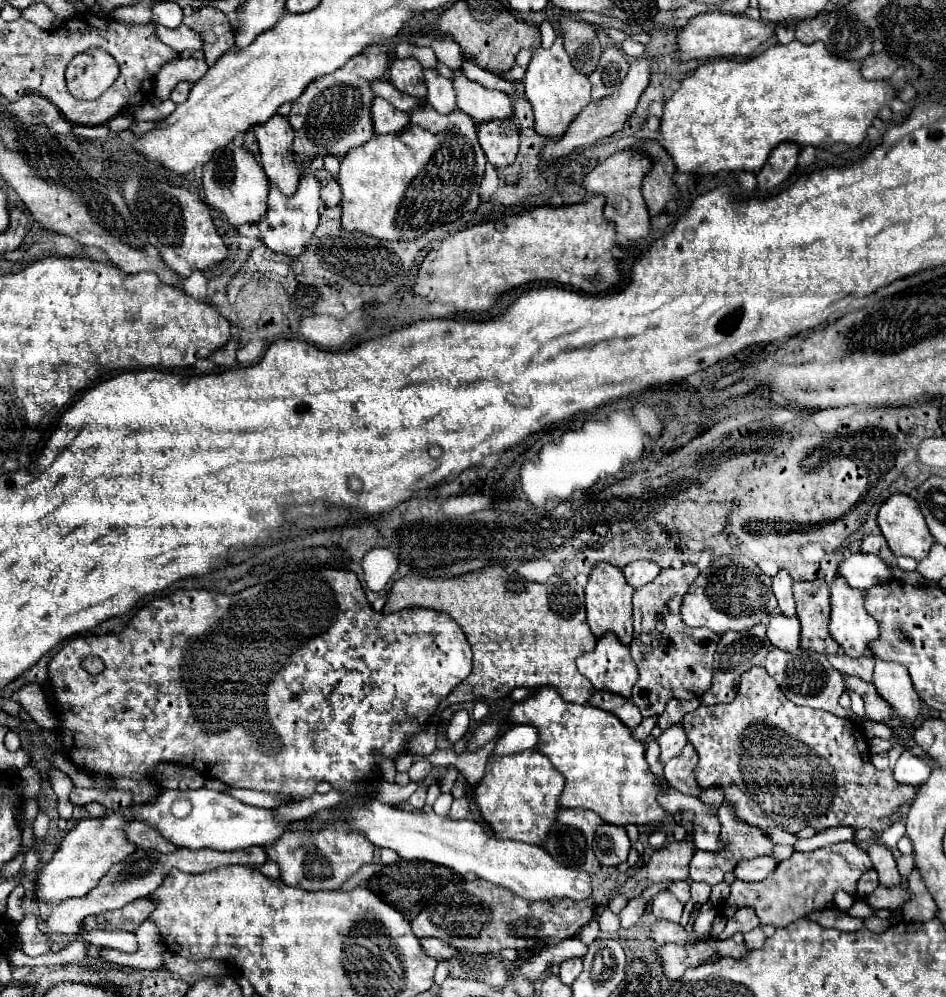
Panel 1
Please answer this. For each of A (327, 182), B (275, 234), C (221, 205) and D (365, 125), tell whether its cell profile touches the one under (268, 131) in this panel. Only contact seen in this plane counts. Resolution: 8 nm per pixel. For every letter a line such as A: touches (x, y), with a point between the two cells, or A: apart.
A: apart
B: touches (283, 192)
C: touches (264, 171)
D: touches (293, 143)

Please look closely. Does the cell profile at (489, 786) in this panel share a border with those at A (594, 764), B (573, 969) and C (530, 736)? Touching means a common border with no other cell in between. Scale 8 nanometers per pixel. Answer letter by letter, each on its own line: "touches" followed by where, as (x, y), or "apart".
A: touches (558, 770)
B: apart
C: touches (514, 752)

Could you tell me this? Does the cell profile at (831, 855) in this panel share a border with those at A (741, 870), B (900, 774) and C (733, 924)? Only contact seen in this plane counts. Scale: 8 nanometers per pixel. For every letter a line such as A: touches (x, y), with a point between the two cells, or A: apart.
A: touches (772, 872)
B: apart
C: touches (756, 914)

